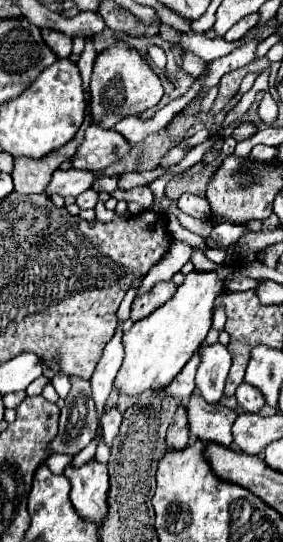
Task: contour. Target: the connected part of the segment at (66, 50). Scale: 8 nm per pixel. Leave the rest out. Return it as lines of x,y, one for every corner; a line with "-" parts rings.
42,30
42,38
44,42
56,52
58,58
68,58
72,52
72,38
58,34
56,30

